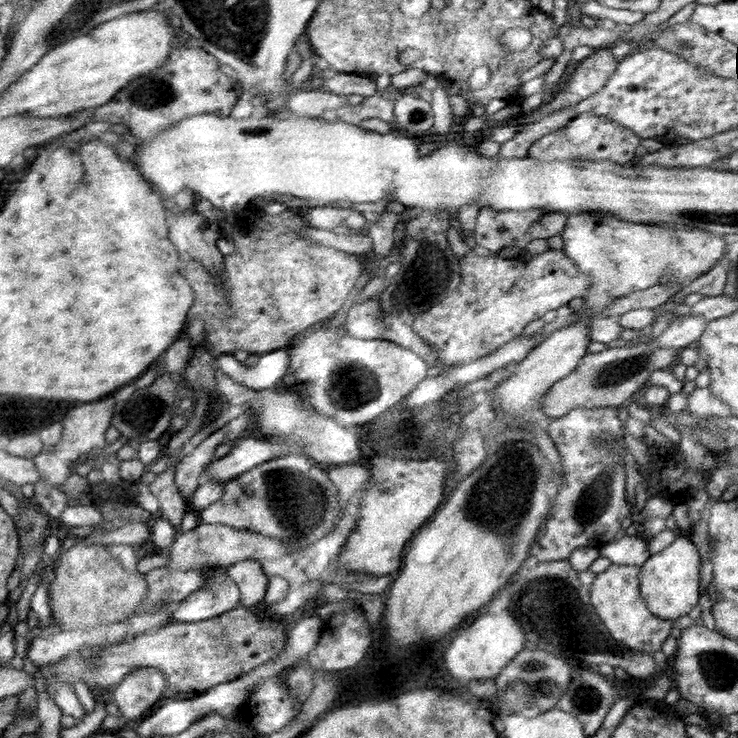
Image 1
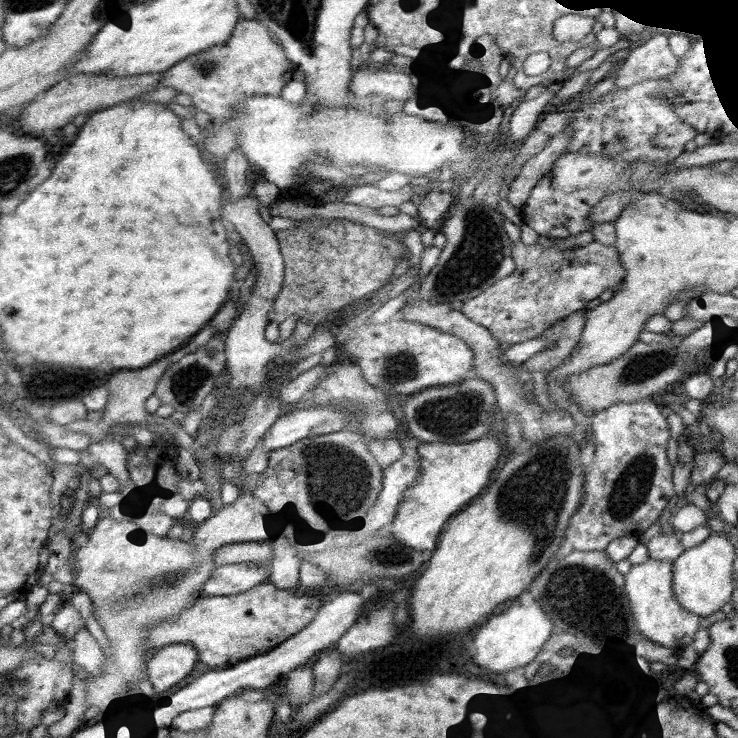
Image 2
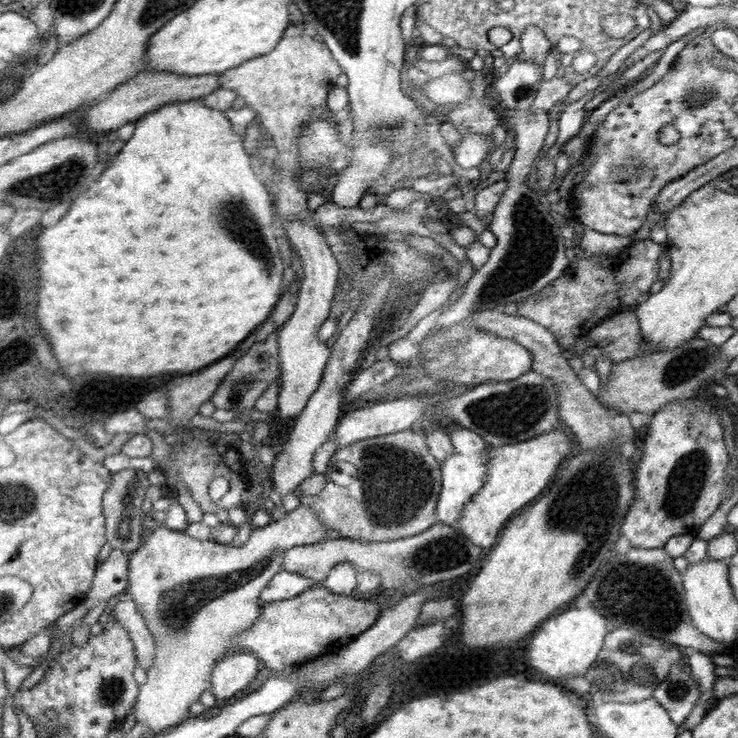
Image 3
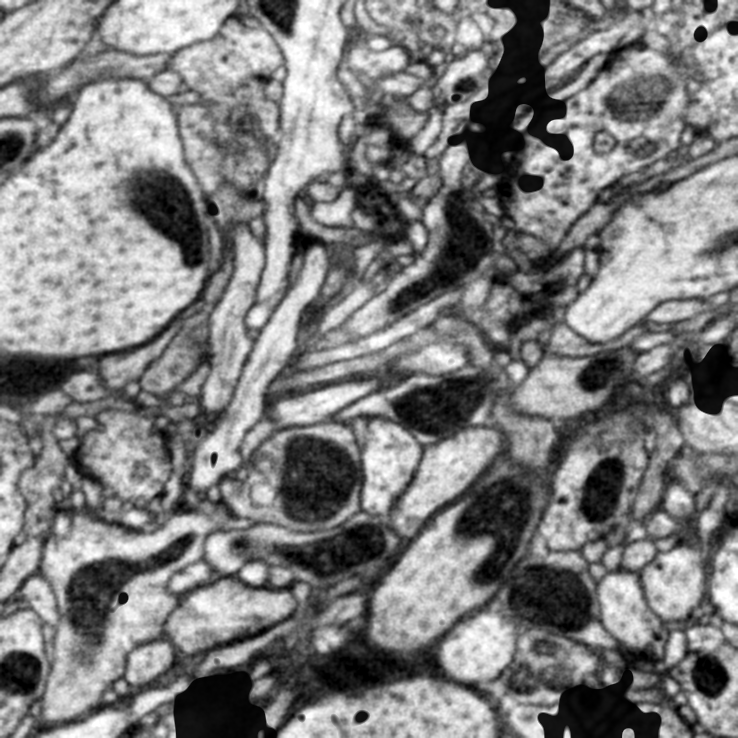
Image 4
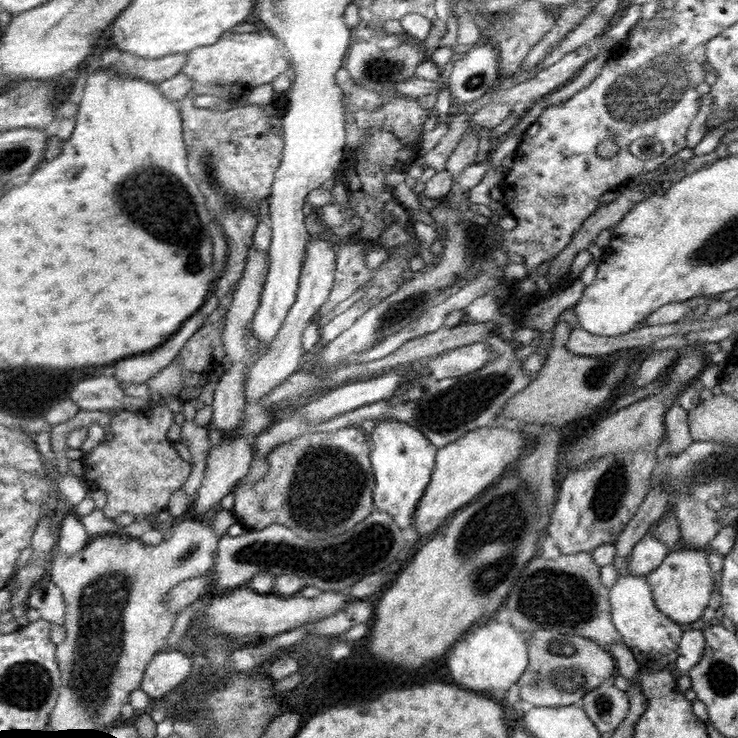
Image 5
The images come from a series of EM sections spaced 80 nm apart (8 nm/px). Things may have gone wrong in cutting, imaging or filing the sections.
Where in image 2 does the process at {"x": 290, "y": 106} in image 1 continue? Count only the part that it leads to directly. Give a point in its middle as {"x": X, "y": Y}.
{"x": 395, "y": 86}

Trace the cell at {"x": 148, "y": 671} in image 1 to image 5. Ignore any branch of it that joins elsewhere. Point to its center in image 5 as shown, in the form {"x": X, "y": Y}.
{"x": 168, "y": 670}

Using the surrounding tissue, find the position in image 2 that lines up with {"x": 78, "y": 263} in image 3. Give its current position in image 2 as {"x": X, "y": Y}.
{"x": 28, "y": 255}

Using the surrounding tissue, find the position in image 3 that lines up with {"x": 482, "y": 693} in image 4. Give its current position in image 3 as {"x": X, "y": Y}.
{"x": 571, "y": 694}

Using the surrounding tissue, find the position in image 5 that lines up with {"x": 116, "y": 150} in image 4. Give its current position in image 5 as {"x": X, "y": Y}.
{"x": 120, "y": 157}

